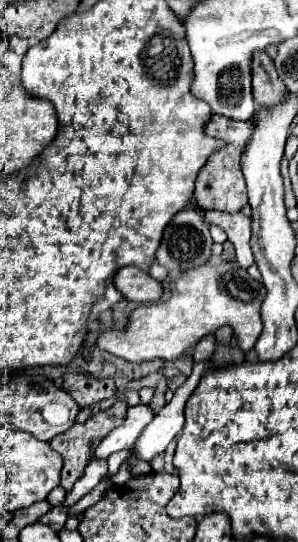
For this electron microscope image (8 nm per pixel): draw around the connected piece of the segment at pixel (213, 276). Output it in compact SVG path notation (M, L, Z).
M212 259L202 267L184 271L176 281L172 281L168 301L156 301L134 309L122 331L104 331L98 335L96 343L102 351L124 357L132 363L142 363L150 359L174 361L182 357L188 347L196 345L204 335L214 333L220 325L230 325L238 335L240 349L250 351L262 331L262 299L264 287L254 281L246 273L246 269L228 261L214 263Z

